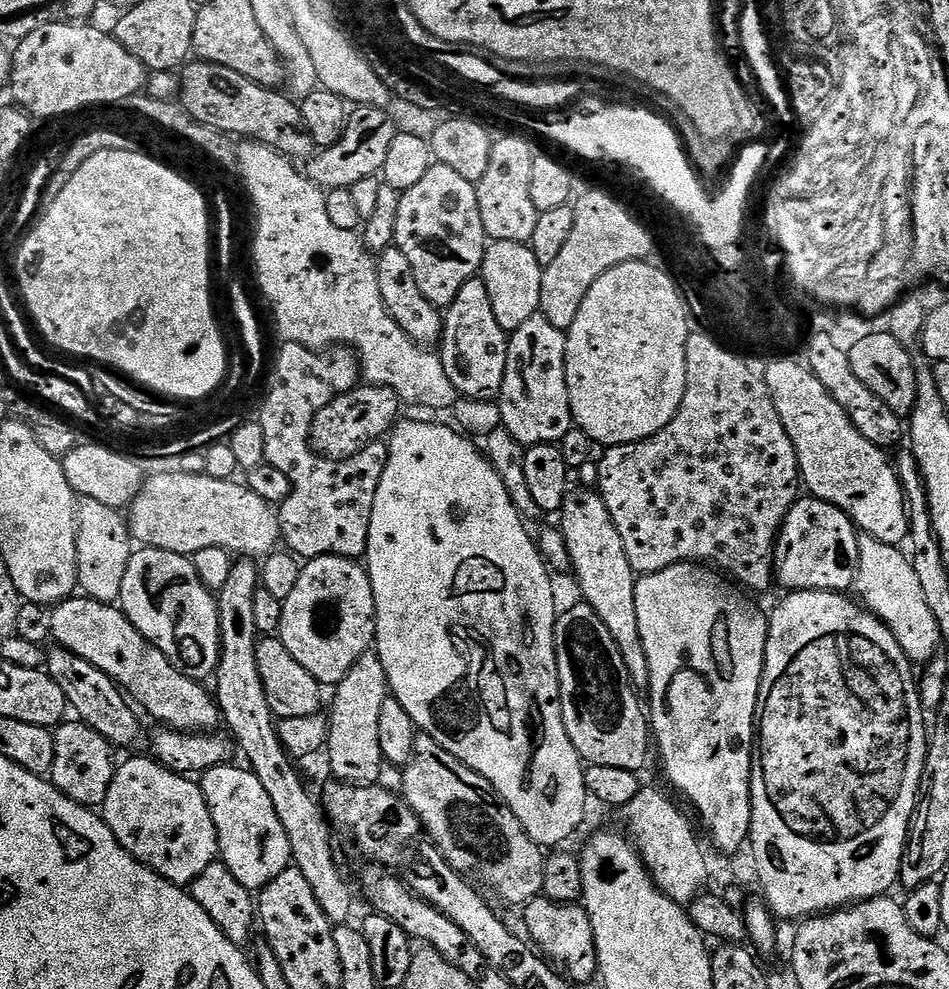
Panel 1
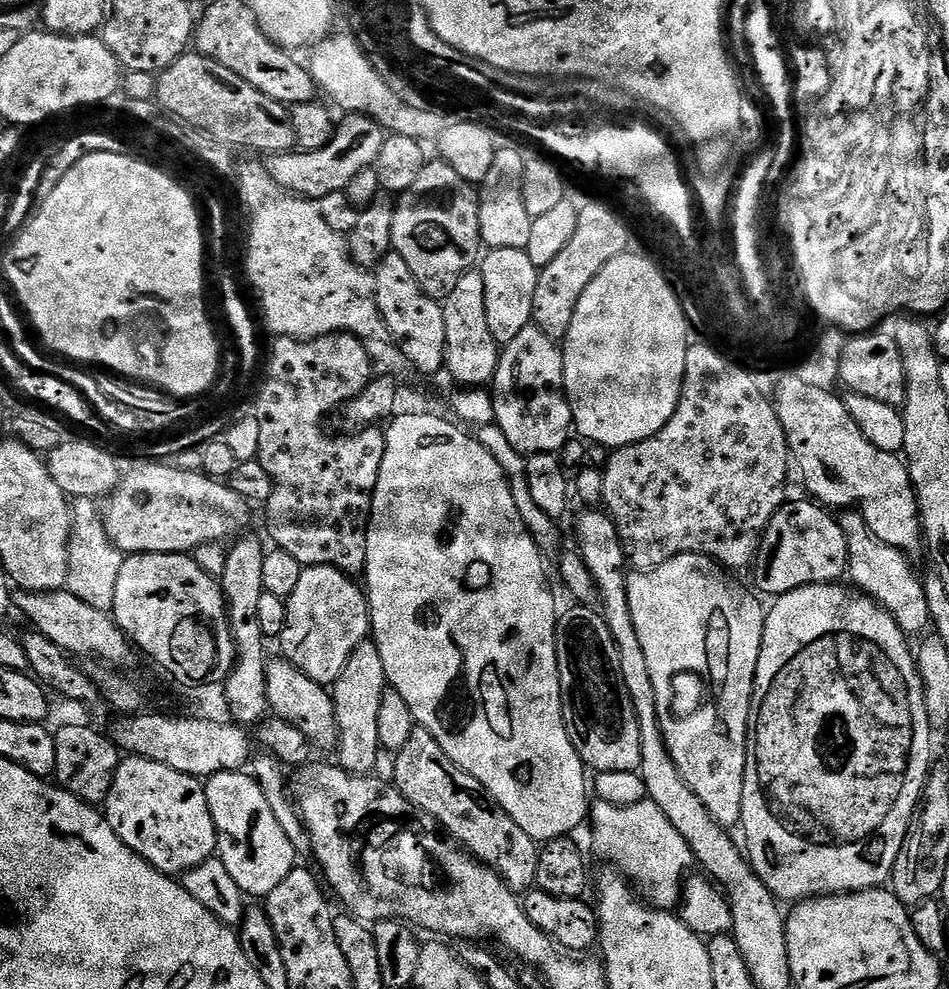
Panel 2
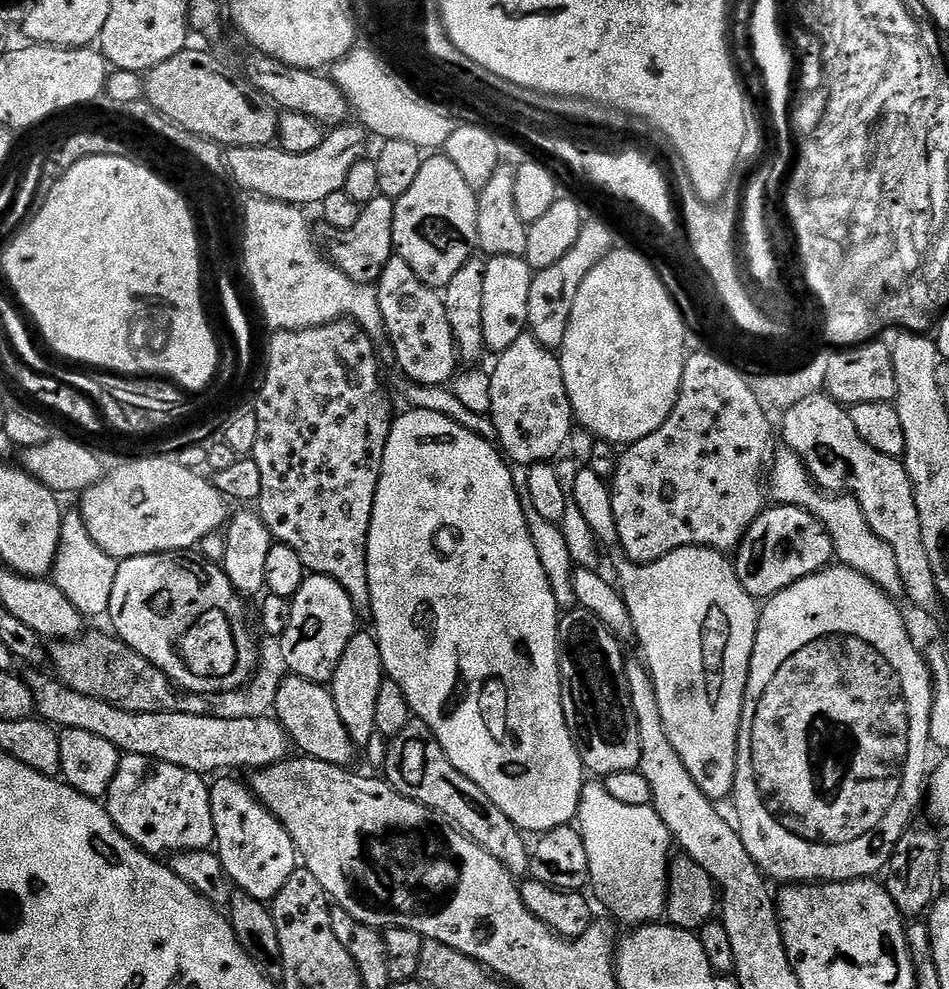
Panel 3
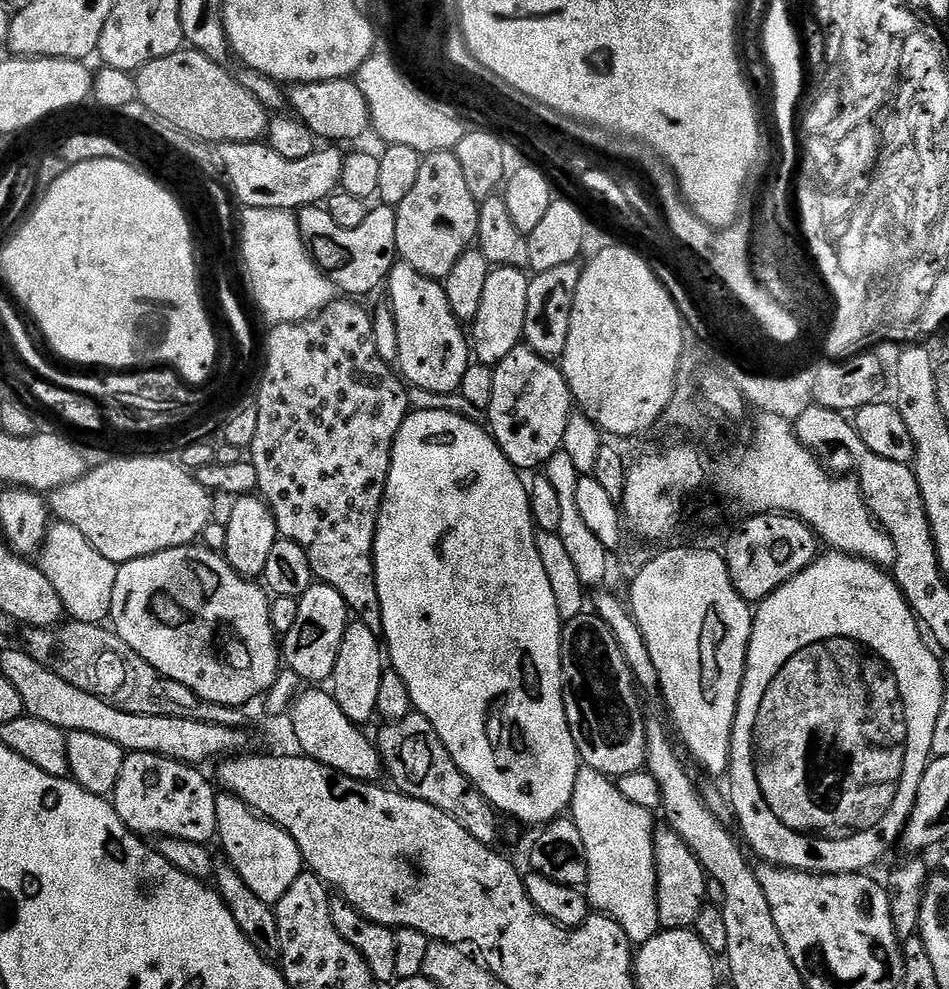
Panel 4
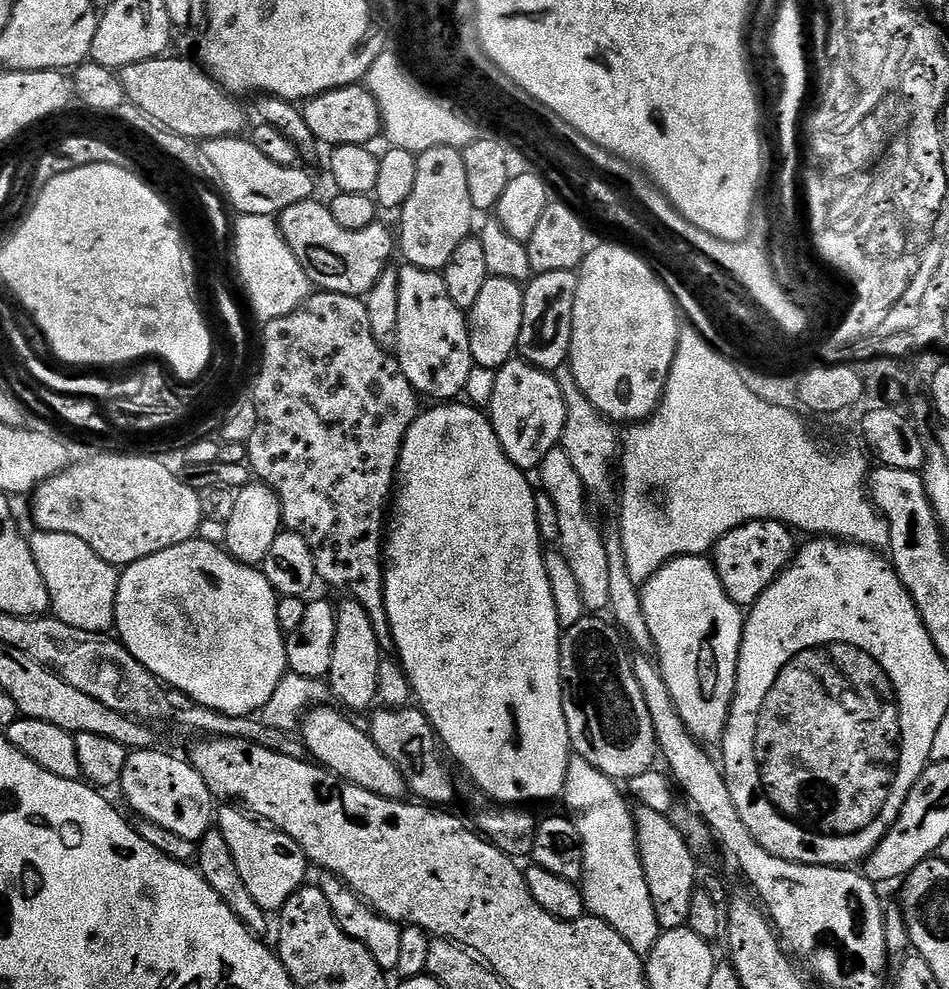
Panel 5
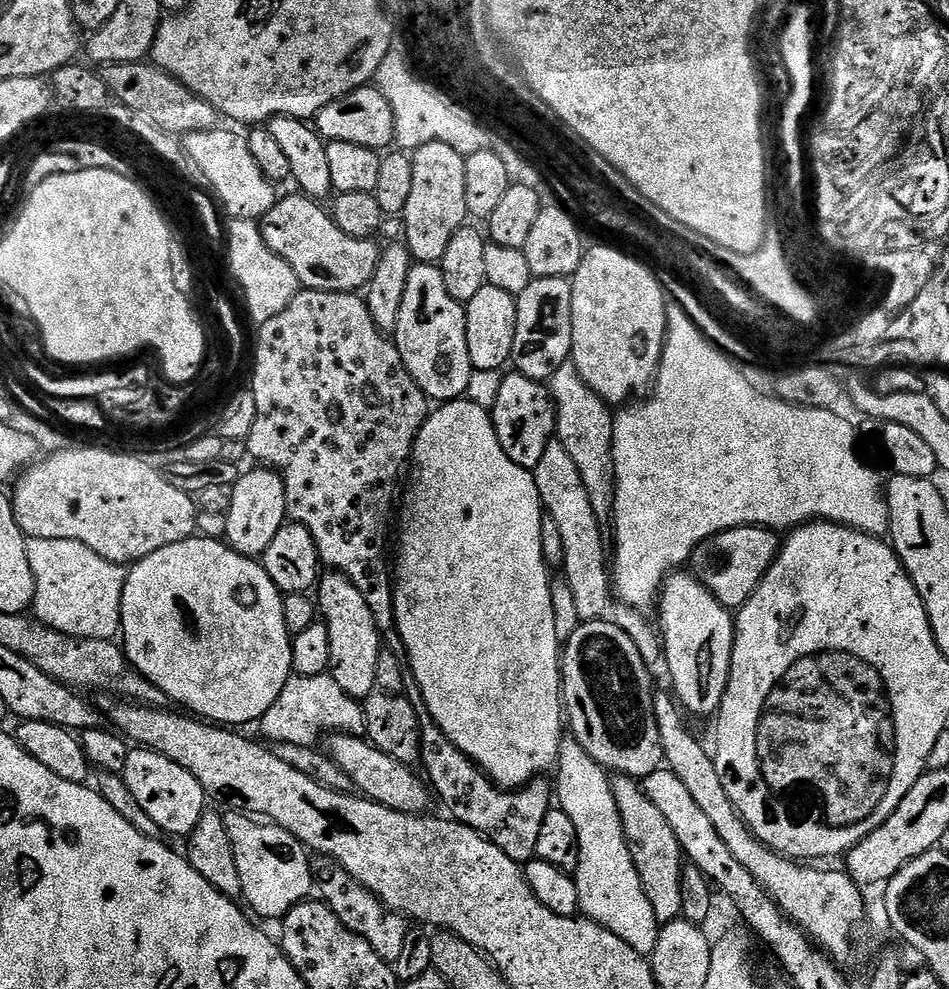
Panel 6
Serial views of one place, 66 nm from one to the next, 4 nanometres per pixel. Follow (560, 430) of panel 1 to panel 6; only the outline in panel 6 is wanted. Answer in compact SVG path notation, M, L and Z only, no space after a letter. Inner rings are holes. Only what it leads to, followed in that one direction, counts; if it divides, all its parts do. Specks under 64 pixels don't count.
M509 371L498 390L498 398L490 409L494 430L506 458L518 466L533 470L538 466L547 443L556 436L556 414L549 389L539 380L526 378L520 372Z

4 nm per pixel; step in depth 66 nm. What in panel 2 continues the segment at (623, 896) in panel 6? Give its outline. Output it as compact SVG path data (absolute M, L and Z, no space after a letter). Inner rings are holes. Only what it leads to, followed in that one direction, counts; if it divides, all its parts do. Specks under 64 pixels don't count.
M597 799L590 808L591 824L597 854L612 863L609 865L632 885L643 903L663 912L671 912L679 905L684 881L694 868L692 851L686 838L670 826L670 818L652 800L645 799L636 805L611 805Z

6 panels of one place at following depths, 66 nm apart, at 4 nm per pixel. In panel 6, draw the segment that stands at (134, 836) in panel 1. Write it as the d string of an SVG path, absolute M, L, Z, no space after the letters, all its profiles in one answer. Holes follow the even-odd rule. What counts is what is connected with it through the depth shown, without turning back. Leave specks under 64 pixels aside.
M133 747L126 758L126 766L122 773L126 786L130 786L130 794L138 798L138 806L162 826L169 836L187 838L198 824L198 818L206 811L206 797L198 778L190 774L190 770L182 770L178 762L170 762L160 752L152 752L149 748Z

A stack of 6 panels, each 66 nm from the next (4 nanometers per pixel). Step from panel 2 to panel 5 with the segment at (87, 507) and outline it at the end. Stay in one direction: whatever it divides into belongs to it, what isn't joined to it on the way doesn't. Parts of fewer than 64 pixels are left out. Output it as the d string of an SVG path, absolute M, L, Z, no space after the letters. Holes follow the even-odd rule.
M39 530L33 533L28 536L28 545L48 591L51 615L78 630L107 633L116 623L116 599L120 585L117 565L94 554L94 550L90 550L82 538L74 538L74 534Z

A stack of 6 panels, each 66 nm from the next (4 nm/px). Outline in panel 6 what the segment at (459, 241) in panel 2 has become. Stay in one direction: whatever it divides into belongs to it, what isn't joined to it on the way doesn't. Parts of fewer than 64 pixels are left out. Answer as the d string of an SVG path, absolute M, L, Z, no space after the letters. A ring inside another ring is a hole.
M426 142L422 147L415 149L411 153L412 166L412 187L410 189L410 198L406 202L402 213L404 220L403 243L407 244L408 251L411 252L413 261L421 264L436 264L446 254L446 246L450 246L450 238L459 228L465 227L469 219L466 210L466 166L464 165L464 156L454 150L454 146L446 146L446 142Z

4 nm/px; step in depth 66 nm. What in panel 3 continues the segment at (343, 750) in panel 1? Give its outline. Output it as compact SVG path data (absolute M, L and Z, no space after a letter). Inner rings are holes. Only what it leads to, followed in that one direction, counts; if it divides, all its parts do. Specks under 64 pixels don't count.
M357 631L356 635L350 638L350 643L342 653L342 659L338 661L338 670L334 670L330 681L334 706L338 706L338 718L342 718L353 745L366 745L370 742L370 736L377 731L374 714L377 709L378 690L385 679L382 650L375 635L371 631Z

